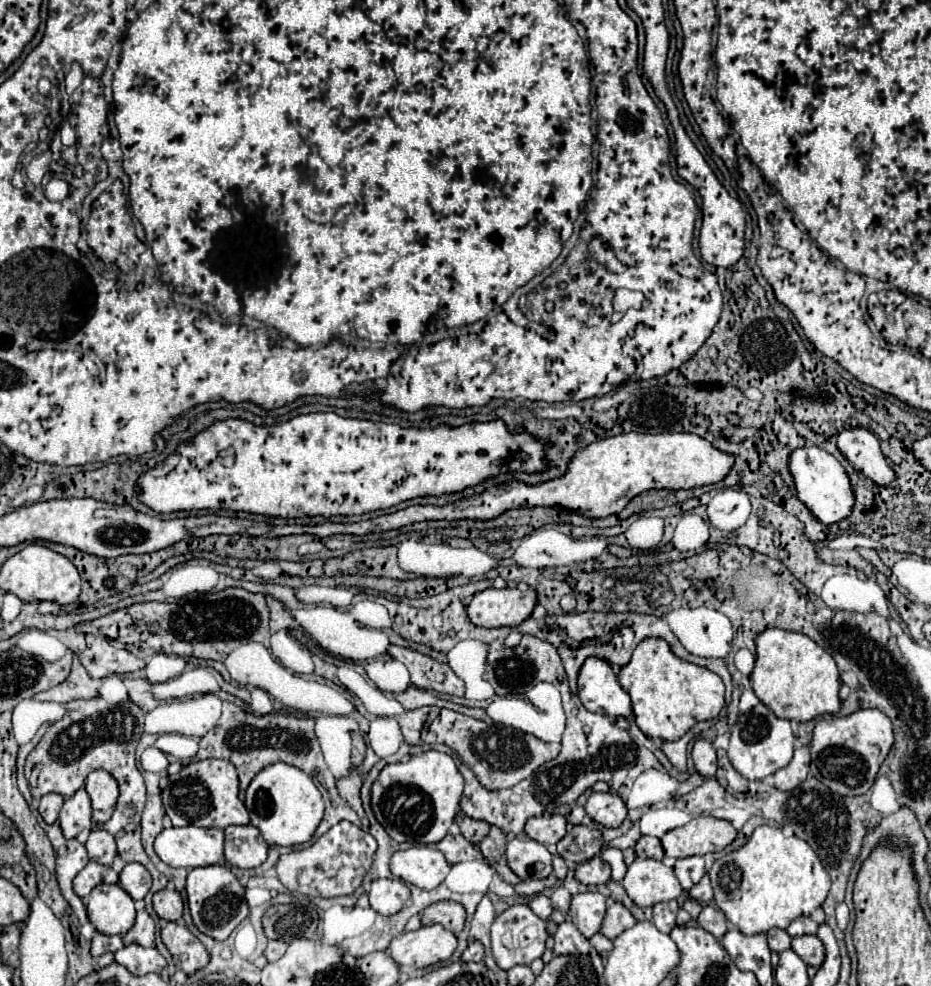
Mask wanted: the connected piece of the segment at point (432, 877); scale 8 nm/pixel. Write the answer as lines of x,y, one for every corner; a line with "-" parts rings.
411,846
407,850
397,850
389,862
389,868
397,878
419,888
433,890
443,882
451,864
439,850
429,846

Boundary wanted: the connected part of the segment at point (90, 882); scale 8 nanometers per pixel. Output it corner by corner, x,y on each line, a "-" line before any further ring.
87,864
73,880
73,890
79,898
87,898
91,890
99,884
117,884
119,874
111,866

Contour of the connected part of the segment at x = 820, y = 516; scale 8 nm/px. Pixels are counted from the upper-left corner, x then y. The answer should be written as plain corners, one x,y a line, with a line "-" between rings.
817,446
801,448
791,454
789,468
795,478
797,496
811,510
815,520
819,520
821,524
835,524
845,520
851,514
855,504
855,494
853,494
847,470
841,466
841,462
835,456
831,456
829,452

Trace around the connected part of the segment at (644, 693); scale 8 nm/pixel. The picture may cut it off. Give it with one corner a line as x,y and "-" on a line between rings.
645,638
635,648
631,662
627,666
623,666
621,672
619,672
619,684
631,696
635,724
649,738
661,738
661,740
669,740
669,742
671,740
679,740
697,722
717,718
717,714
725,706
725,686
723,686
723,680
715,672
711,672
707,668
695,666
691,662
685,662
685,660
677,658
671,652
669,644
665,644
665,640
657,640
657,638

